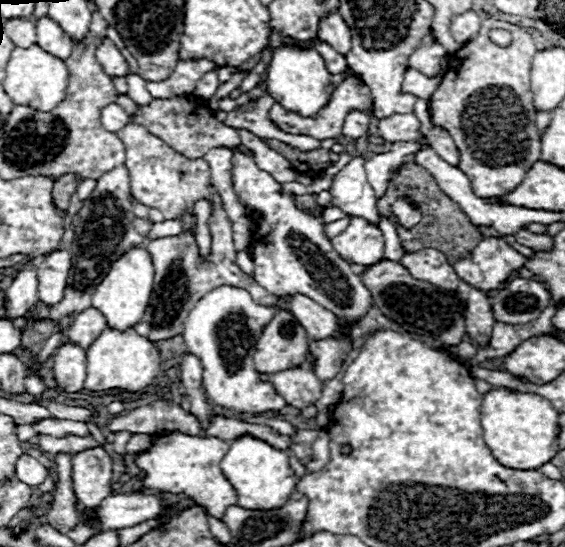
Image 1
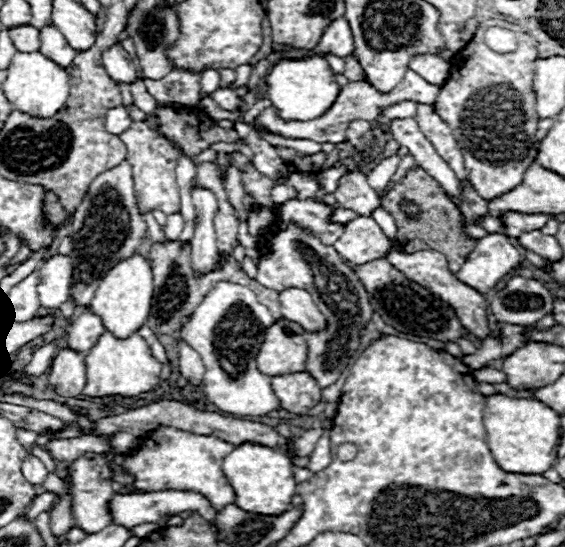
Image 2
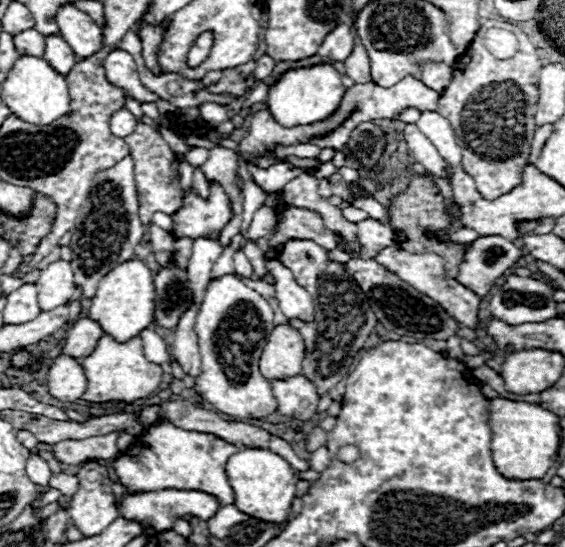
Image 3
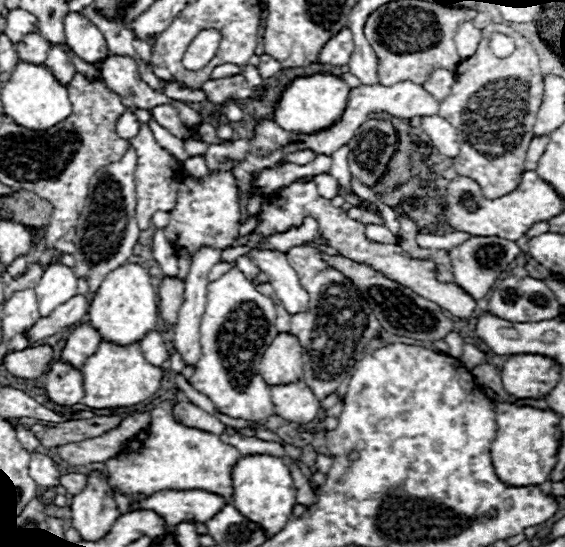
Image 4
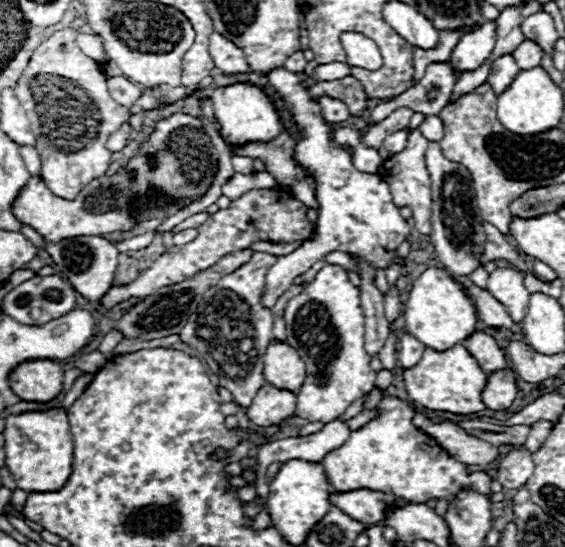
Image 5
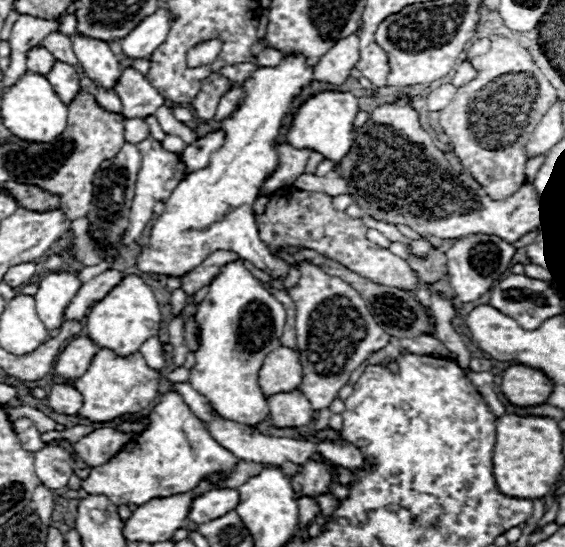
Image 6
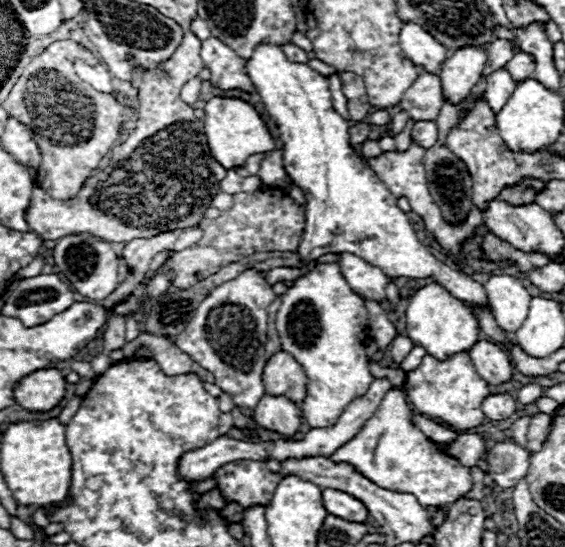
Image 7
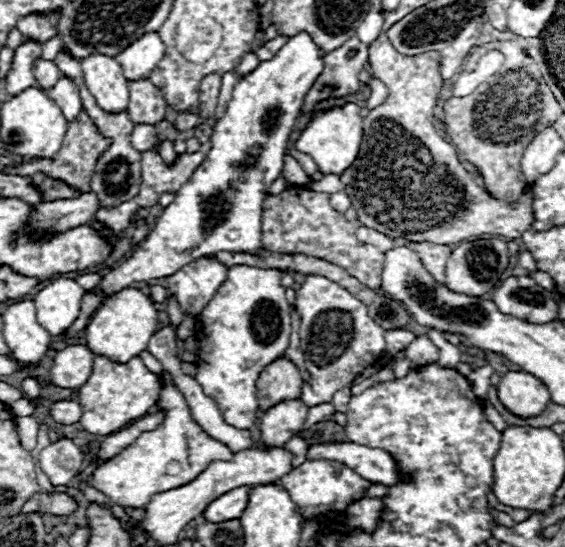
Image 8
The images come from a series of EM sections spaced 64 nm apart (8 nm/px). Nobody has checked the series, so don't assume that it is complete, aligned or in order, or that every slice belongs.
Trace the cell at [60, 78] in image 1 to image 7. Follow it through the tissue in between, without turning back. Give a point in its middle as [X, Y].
[533, 118]

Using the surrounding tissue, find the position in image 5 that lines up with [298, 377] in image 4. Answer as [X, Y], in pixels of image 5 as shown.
[266, 377]

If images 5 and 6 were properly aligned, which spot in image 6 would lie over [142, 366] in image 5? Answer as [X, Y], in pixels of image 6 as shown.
[422, 366]

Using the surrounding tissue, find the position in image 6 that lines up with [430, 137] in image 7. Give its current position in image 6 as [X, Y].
[134, 137]

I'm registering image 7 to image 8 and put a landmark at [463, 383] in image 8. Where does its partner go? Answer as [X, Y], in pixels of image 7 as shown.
[101, 383]

